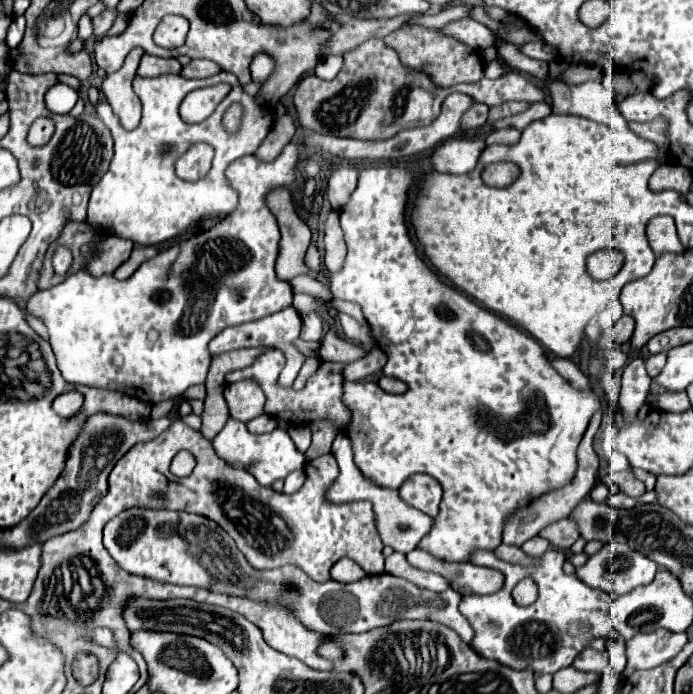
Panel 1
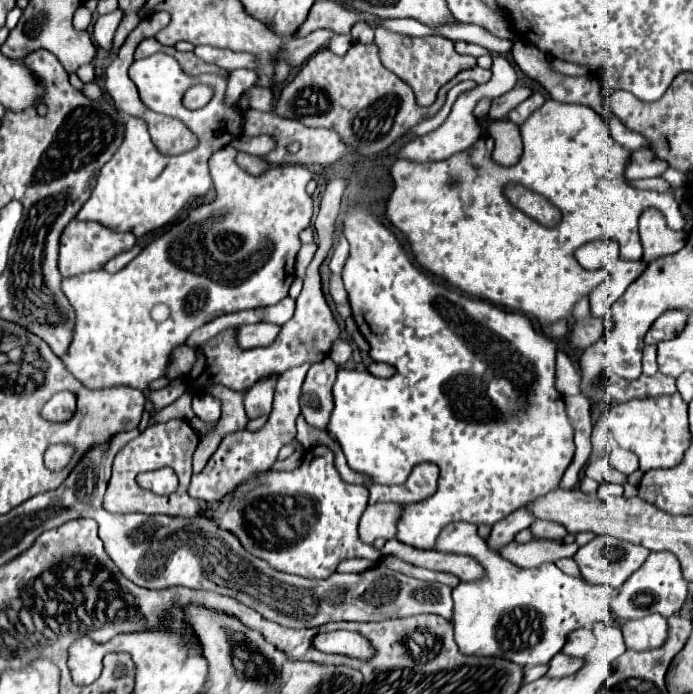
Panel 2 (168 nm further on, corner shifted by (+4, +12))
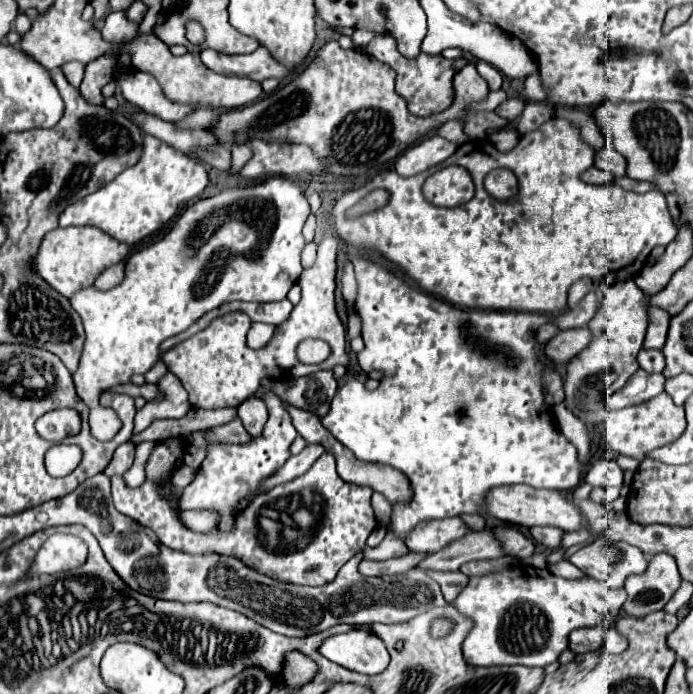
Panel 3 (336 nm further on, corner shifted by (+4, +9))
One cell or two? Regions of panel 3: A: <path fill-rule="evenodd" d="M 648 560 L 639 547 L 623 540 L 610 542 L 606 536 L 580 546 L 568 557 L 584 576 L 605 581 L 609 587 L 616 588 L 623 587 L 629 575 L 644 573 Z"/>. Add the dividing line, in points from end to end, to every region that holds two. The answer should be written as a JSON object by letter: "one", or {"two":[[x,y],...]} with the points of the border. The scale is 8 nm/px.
{"A":"one"}

